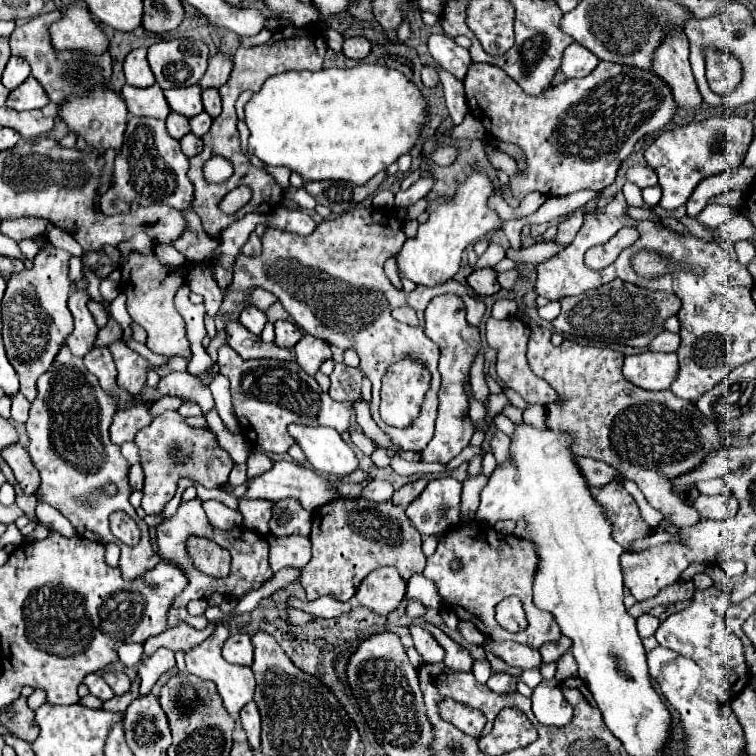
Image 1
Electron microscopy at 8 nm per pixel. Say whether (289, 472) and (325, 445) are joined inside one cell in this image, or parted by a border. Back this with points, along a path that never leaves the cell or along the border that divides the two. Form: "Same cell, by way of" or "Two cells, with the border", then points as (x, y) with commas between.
Two cells, with the border (308, 465), (313, 470), (316, 470), (319, 474), (338, 479), (341, 479), (343, 476), (348, 476), (349, 474), (352, 474), (355, 470), (359, 469)

